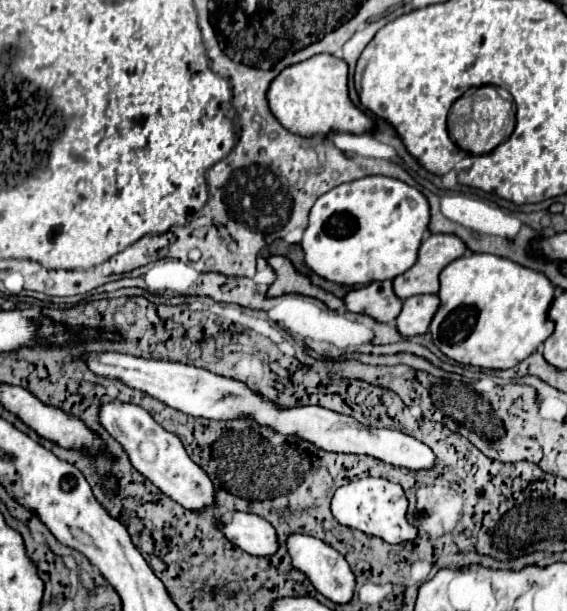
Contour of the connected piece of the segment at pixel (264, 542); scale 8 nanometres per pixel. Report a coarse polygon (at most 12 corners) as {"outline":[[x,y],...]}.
{"outline":[[234,512],[222,530],[252,556],[272,556],[276,528],[256,514]]}

